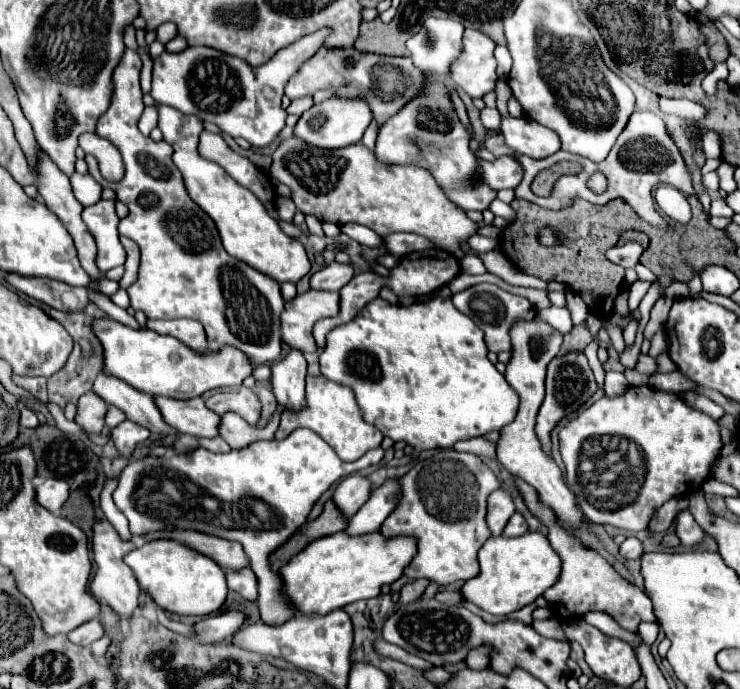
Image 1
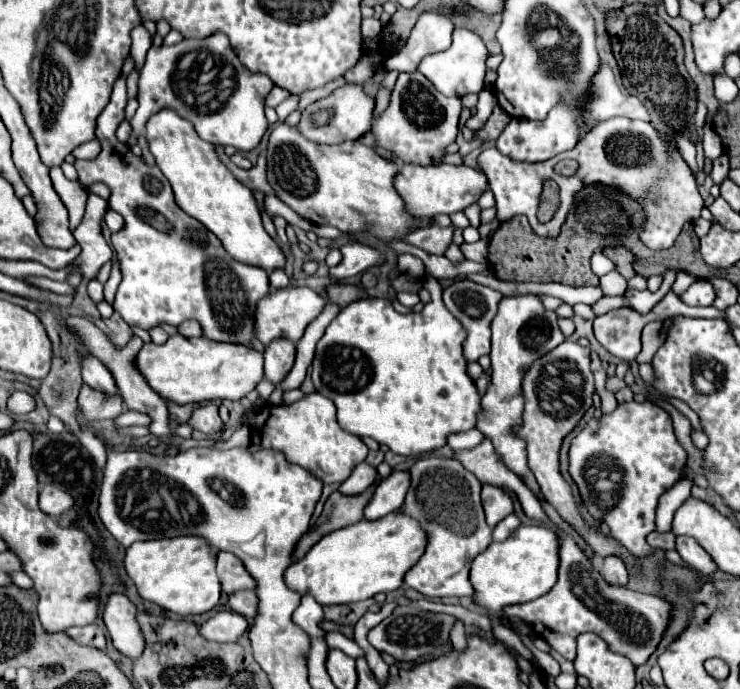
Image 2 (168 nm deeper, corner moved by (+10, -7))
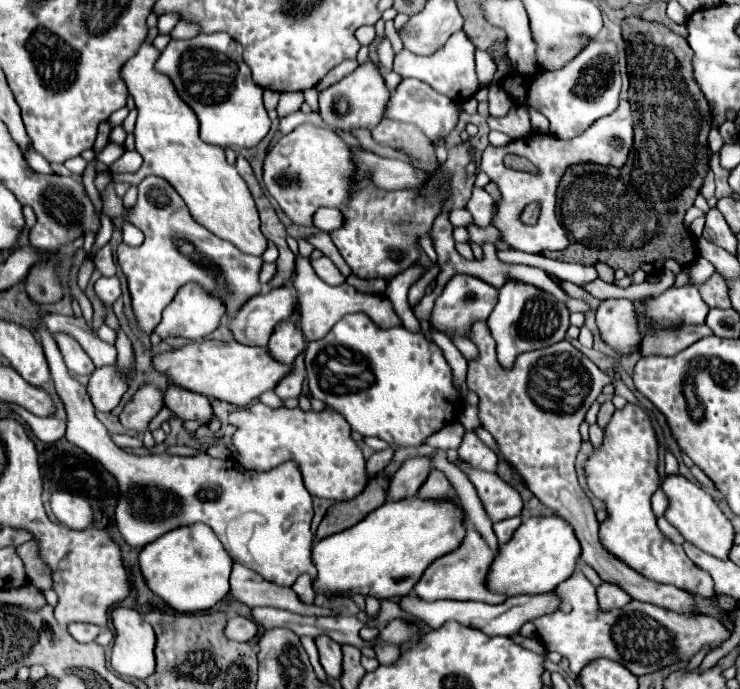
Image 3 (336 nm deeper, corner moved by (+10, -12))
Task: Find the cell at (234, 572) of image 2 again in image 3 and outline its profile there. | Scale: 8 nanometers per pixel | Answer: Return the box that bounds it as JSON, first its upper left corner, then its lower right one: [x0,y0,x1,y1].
[230,564,338,616]

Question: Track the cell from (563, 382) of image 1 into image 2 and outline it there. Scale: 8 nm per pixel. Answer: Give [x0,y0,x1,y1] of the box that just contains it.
[518,341,632,561]

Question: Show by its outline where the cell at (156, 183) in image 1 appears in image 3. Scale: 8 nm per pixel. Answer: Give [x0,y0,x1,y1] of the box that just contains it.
[116,176,262,334]

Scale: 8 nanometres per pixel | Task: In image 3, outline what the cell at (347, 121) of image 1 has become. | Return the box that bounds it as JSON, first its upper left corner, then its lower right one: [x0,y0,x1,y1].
[320,60,390,132]

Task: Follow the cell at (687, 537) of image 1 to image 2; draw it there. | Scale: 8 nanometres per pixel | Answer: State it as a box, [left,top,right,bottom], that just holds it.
[676,537,716,573]

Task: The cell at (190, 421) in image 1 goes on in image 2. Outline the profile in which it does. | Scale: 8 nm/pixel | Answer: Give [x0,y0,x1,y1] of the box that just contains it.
[68,317,170,437]

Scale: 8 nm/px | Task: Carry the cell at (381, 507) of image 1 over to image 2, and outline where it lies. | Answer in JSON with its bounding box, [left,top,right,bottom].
[364,471,410,519]

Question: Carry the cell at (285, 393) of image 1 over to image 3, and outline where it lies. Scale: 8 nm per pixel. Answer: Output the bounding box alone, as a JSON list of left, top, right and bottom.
[268,308,306,364]

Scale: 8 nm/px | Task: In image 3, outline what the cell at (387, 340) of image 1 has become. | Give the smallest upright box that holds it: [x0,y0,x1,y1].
[304,316,462,446]

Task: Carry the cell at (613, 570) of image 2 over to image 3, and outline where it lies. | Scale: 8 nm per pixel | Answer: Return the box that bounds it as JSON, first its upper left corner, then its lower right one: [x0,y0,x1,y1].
[598,582,632,612]

